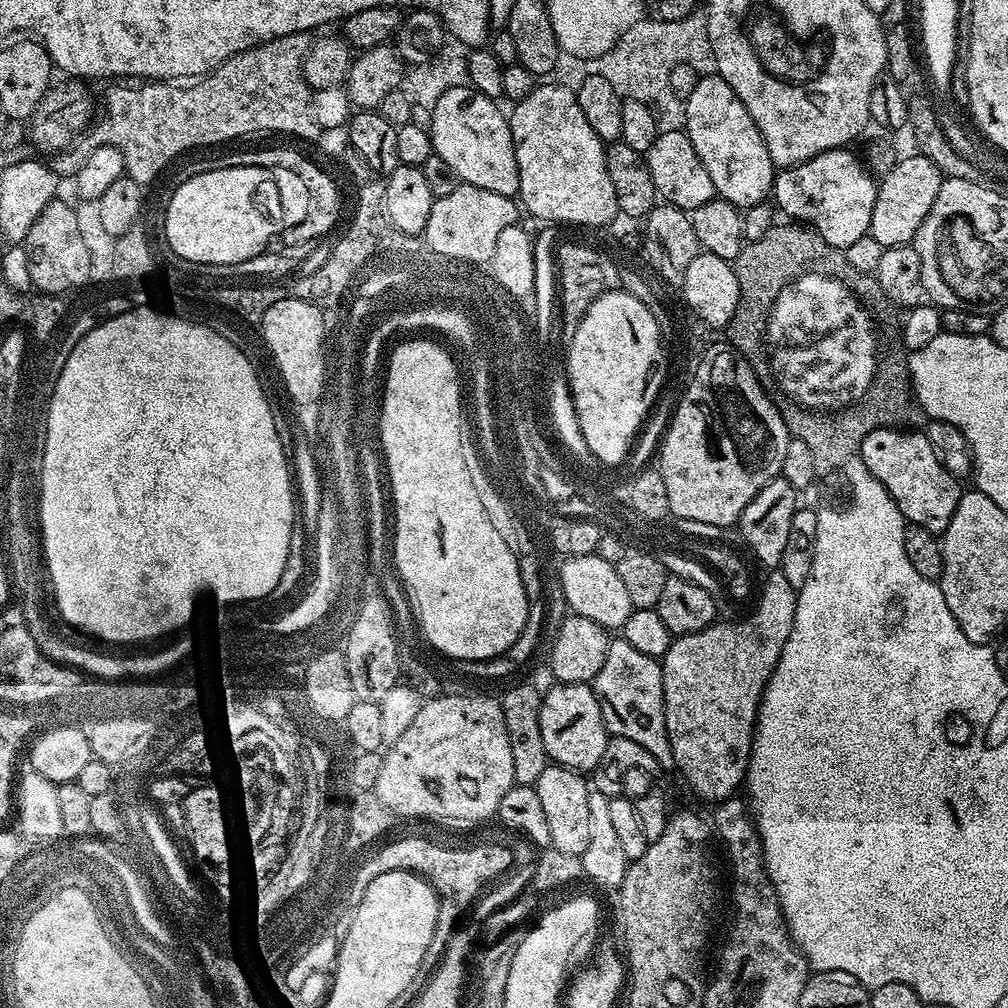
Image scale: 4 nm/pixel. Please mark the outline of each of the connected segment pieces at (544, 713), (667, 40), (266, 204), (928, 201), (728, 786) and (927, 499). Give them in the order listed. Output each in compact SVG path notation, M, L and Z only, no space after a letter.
M588 684L551 685L549 692L543 693L544 701L540 707L540 725L542 726L542 742L546 745L546 754L553 764L560 764L564 768L572 768L581 774L591 773L598 766L598 758L602 758L602 750L606 750L606 742L610 739L608 727L604 724L602 710L595 692Z
M695 15L687 16L681 20L642 18L637 24L630 26L630 30L626 30L626 34L622 34L622 38L610 51L598 58L583 60L574 54L561 52L551 72L551 79L557 84L564 84L575 90L582 86L580 76L601 76L606 78L606 82L610 82L610 86L614 86L614 90L618 90L621 98L637 100L650 105L658 113L660 127L663 131L681 130L684 128L684 101L677 98L674 90L670 90L670 70L674 70L676 64L699 61L698 58L703 52L705 55L706 36L704 31L706 24L703 19L696 19Z
M247 166L235 172L215 172L214 178L194 180L188 176L184 185L171 193L176 201L162 216L173 238L167 245L171 255L188 256L190 263L201 266L242 263L263 253L286 224L280 188L272 174L266 168Z
M913 154L897 159L888 172L883 173L876 190L874 214L870 218L868 231L881 244L883 249L890 246L912 244L916 239L918 226L930 214L930 206L934 206L934 198L938 198L938 190L942 174L930 158Z
M778 570L764 584L756 613L745 620L733 624L717 622L698 634L686 634L673 639L672 645L662 657L664 670L664 713L666 714L666 734L670 738L670 750L674 754L675 771L684 775L686 783L696 796L704 800L730 800L741 791L748 775L748 763L752 753L752 740L756 736L756 715L764 688L776 669L782 646L790 638L796 613L798 590L786 582Z
M899 427L876 429L862 442L858 459L874 478L878 478L878 482L882 482L882 486L886 486L908 524L917 524L937 534L944 533L954 518L962 484L938 462L923 431L901 430Z

